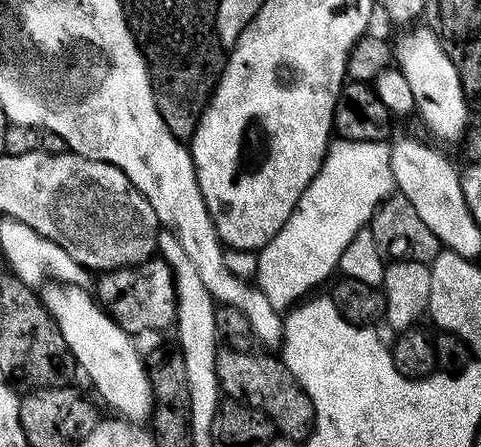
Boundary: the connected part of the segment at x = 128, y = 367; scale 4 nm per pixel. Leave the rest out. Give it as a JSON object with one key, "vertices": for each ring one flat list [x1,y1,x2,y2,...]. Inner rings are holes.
{"vertices":[[52,281,46,283,39,292,39,299,47,308,47,312,57,322,58,329,61,330,62,338,66,345,69,346,71,356,74,357,76,365,89,377,92,381,98,382,108,380,109,378,129,378,136,376,137,371,146,368,144,357,141,358,136,344,133,342,134,337,124,331,122,327,98,304,94,295,86,288,77,284,67,284,61,281]]}

